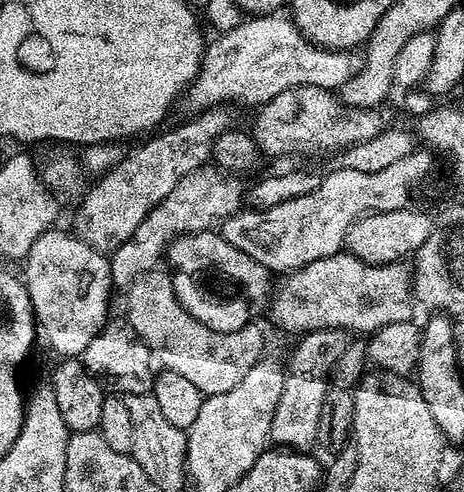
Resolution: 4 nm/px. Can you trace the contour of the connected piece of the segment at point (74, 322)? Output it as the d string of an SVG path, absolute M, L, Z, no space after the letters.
M52 227L39 235L23 258L23 284L43 337L61 359L77 359L110 320L109 296L115 293L109 257L72 232Z

